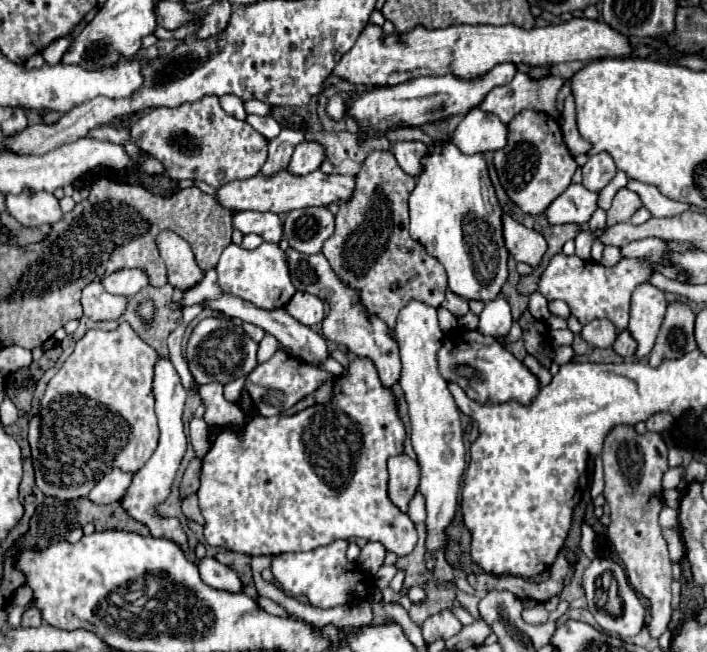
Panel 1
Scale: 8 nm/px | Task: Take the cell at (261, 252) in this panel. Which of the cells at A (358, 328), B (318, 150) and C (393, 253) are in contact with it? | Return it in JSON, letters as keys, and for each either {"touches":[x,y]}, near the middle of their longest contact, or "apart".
{"A":{"touches":[289,272]},"B":"apart","C":"apart"}

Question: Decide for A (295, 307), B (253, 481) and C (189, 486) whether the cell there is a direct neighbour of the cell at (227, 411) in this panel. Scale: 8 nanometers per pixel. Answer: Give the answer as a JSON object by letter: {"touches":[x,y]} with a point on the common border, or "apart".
{"A":"apart","B":{"touches":[234,425]},"C":"apart"}

